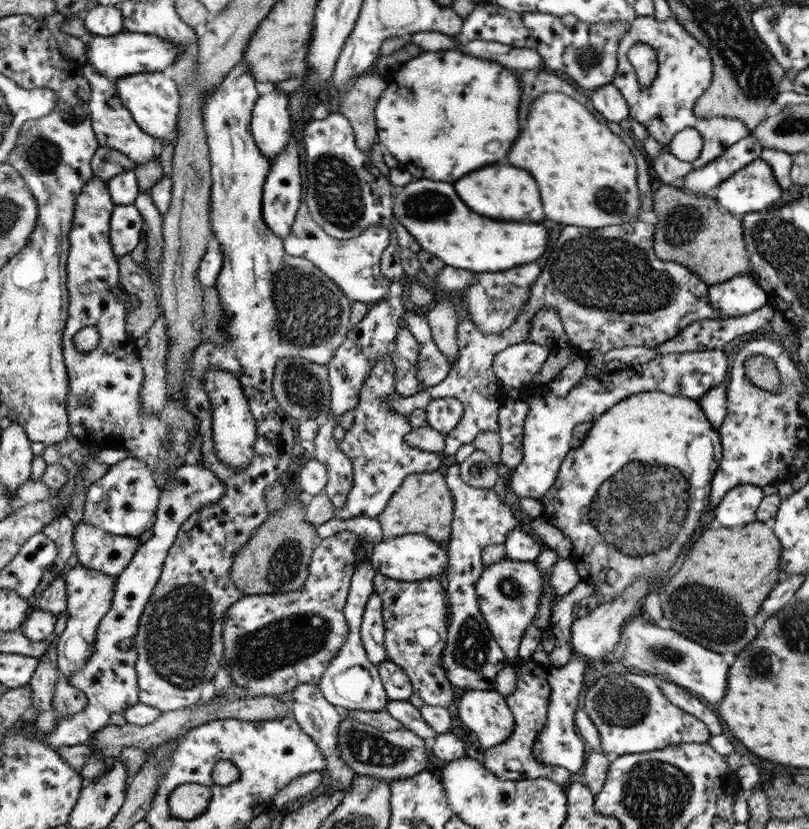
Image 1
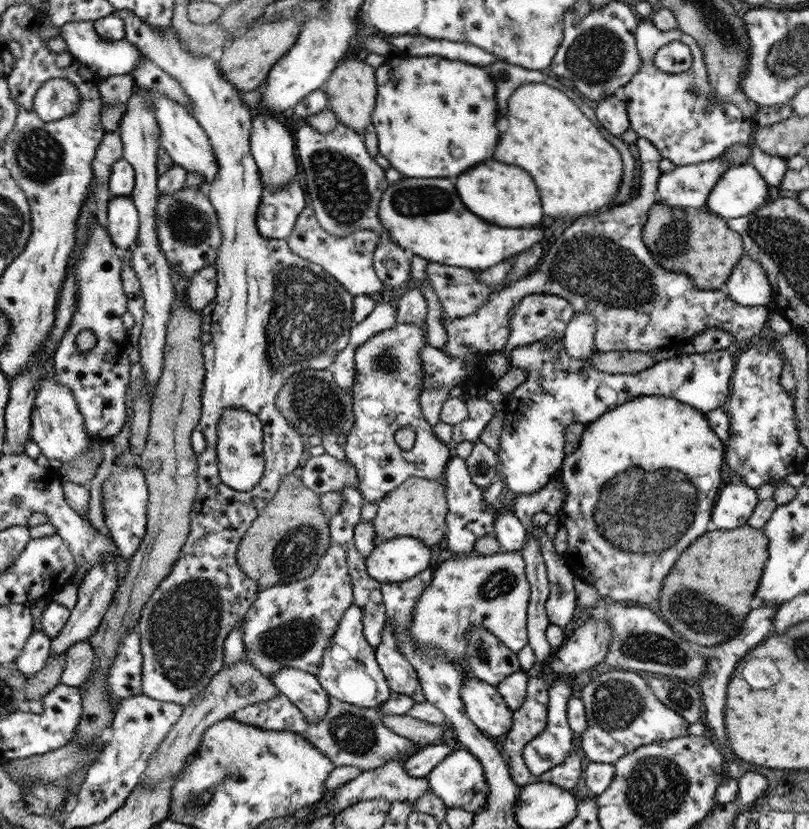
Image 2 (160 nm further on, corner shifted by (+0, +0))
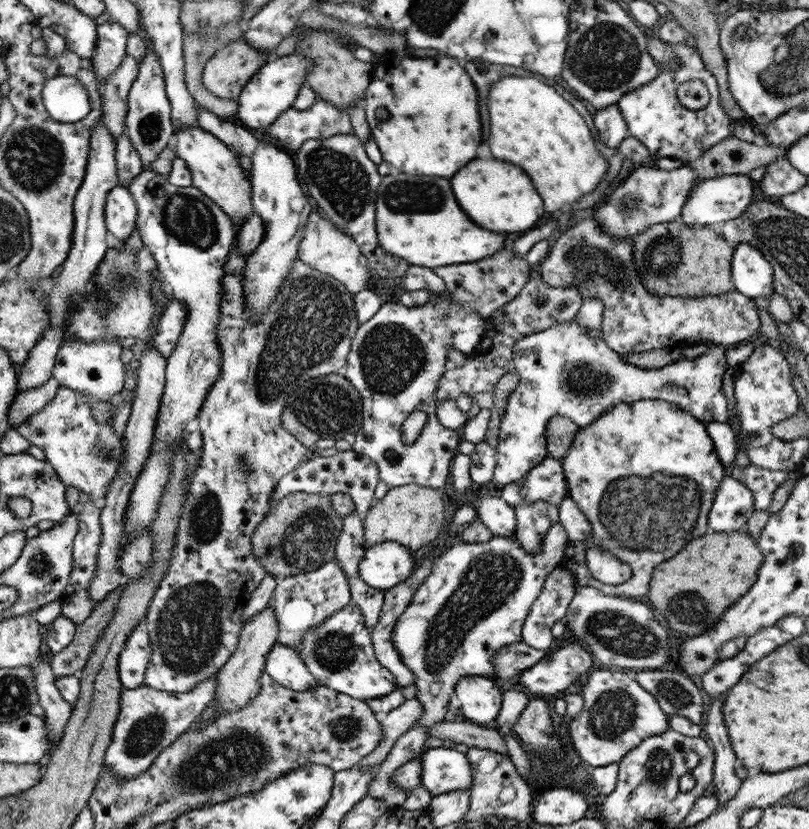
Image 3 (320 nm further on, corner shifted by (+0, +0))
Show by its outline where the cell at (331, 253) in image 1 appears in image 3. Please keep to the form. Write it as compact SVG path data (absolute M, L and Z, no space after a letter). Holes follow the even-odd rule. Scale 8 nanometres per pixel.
M314 210L308 219L307 228L304 230L298 258L302 263L309 264L310 267L338 279L351 293L356 294L366 288L366 280L368 280L366 258L364 258L364 252L360 252L361 248L356 244L355 240L352 240L352 236L340 232L332 222L324 220L324 216L318 210Z

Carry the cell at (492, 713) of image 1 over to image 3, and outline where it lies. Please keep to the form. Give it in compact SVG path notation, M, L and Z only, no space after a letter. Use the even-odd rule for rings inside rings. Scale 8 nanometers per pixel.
M468 675L455 686L454 699L460 708L460 718L476 725L490 724L500 710L502 692L488 677Z

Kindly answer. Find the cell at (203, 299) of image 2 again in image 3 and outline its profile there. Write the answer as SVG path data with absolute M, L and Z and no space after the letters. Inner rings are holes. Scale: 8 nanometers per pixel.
M173 300L157 322L155 333L151 336L149 344L153 344L155 349L167 359L172 354L187 319L186 305Z

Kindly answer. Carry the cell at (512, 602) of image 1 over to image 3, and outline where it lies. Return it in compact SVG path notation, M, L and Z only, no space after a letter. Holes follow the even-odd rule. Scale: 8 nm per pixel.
M562 523L553 524L541 540L541 549L534 554L525 551L517 541L517 535L492 535L488 542L461 543L452 545L440 555L435 562L427 580L419 585L412 602L407 606L399 618L394 630L394 643L403 662L415 673L416 699L423 704L424 714L417 724L403 736L394 740L393 749L386 759L379 765L379 769L372 779L369 795L388 803L391 807L400 807L404 810L425 810L432 802L431 792L418 786L410 791L402 791L396 787L395 774L405 763L411 762L422 754L428 740L426 731L436 723L443 722L451 717L455 686L460 678L468 675L488 677L495 673L495 654L503 646L508 646L523 640L523 625L531 612L531 606L540 596L547 578L563 560L567 544L567 531Z

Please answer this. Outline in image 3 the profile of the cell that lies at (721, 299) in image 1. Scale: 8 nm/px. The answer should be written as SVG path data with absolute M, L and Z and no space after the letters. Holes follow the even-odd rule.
M740 242L735 247L731 266L732 281L737 292L764 304L774 296L772 266L754 246Z

